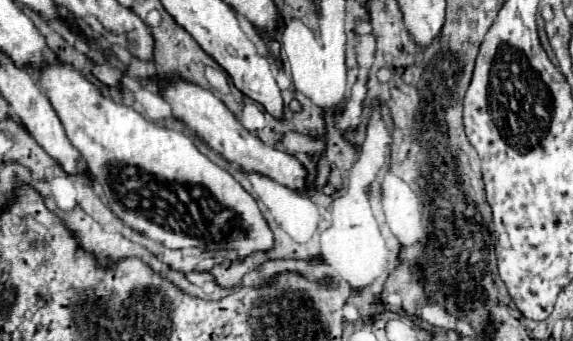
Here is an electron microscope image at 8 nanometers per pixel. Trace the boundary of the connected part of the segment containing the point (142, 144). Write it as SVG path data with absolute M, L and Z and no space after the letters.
M50 65L42 71L38 85L48 93L68 139L82 153L90 175L102 185L108 209L130 229L162 243L168 249L200 247L202 251L234 251L240 261L256 251L274 247L274 235L262 217L254 197L224 169L198 151L188 135L146 121L134 109L104 97L96 85L86 81L72 65Z

